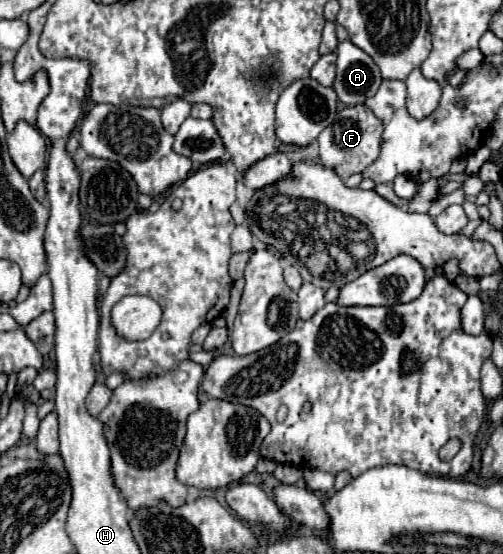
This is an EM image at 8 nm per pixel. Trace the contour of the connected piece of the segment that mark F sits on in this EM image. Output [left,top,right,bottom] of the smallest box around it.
[319,105,383,179]

